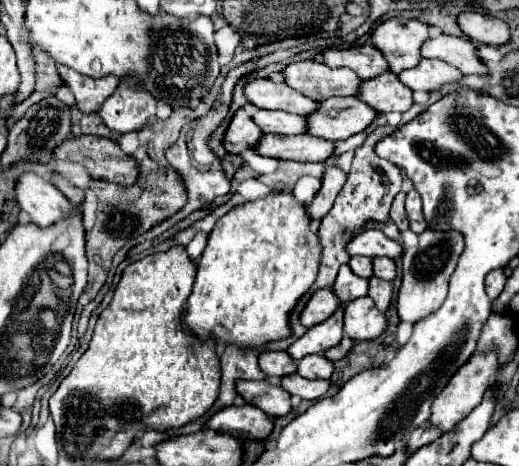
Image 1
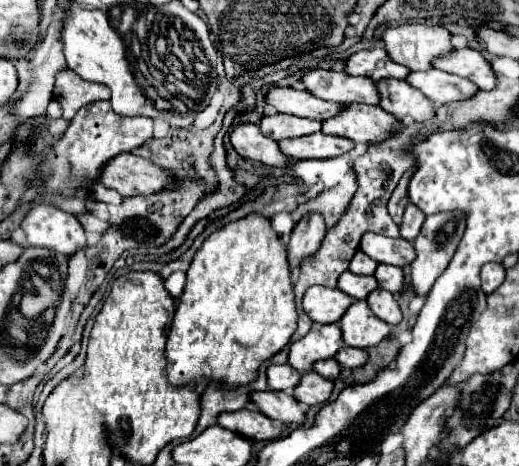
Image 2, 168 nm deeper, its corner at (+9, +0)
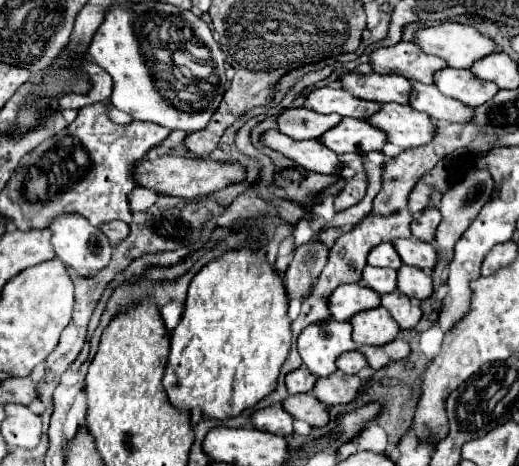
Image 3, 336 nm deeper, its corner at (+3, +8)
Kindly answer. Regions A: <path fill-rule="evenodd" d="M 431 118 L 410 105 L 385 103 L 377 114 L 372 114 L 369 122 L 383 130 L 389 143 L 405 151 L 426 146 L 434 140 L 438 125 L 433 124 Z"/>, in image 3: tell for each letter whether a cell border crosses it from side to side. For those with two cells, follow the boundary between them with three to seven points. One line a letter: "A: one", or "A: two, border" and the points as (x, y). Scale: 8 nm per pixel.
A: one

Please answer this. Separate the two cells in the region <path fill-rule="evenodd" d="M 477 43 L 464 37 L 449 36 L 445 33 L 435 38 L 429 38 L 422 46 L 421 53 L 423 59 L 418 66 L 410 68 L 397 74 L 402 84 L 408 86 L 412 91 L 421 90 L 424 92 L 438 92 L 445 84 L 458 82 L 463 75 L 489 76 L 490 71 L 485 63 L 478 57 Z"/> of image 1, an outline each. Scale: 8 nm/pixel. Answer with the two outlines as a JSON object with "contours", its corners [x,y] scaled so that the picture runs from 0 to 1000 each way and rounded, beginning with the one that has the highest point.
{"contours":[[[[854,71],[827,82],[813,99],[811,114],[815,124],[854,129],[882,146],[892,161],[942,163],[942,148],[921,122],[919,101],[919,92],[908,84]]],[[[815,124],[805,142],[765,159],[775,180],[794,195],[844,197],[857,180],[882,176],[892,167],[890,155],[854,129]]]]}

